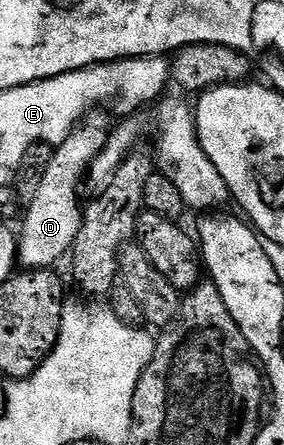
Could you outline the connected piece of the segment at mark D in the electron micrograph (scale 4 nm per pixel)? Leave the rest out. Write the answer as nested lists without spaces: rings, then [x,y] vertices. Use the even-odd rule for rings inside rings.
[[[103,111],[89,112],[53,151],[46,166],[46,174],[42,174],[42,182],[38,190],[34,190],[34,198],[27,201],[18,224],[20,232],[18,228],[16,246],[16,258],[21,269],[52,268],[63,256],[65,259],[71,253],[72,243],[74,238],[78,238],[84,217],[82,200],[80,204],[80,183],[85,183],[92,159],[104,149],[108,141],[110,123],[100,112]]]

